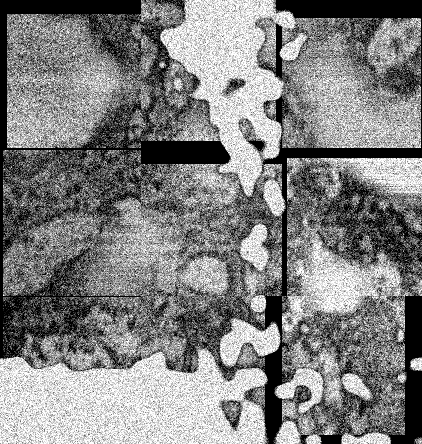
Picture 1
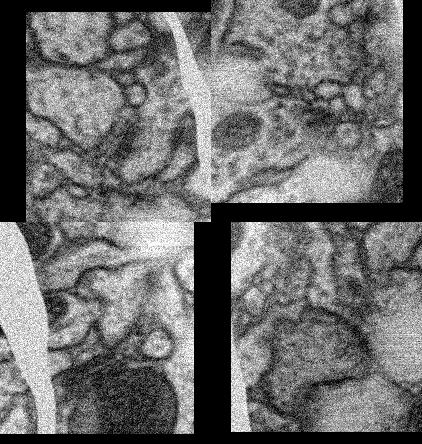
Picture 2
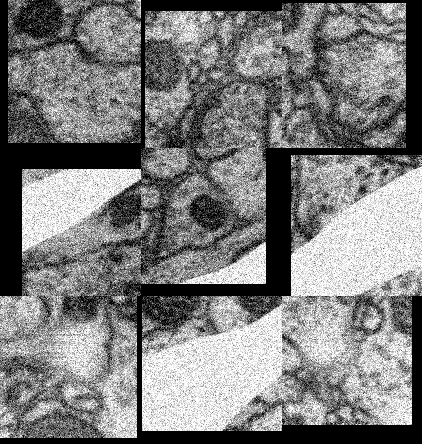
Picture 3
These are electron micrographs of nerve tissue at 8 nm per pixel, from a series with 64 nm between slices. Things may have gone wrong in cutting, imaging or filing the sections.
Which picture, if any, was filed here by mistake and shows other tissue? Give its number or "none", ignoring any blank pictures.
1

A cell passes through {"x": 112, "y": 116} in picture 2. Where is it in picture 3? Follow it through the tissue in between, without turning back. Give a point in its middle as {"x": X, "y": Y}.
{"x": 319, "y": 321}

